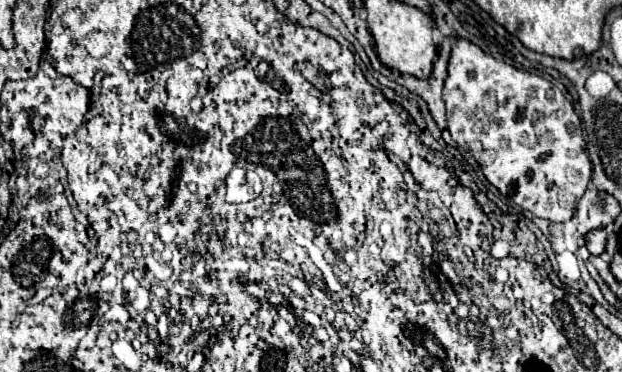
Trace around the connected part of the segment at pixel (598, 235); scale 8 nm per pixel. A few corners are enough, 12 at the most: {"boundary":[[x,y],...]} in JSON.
{"boundary":[[590,230],[586,248],[600,256],[606,250],[606,230]]}

